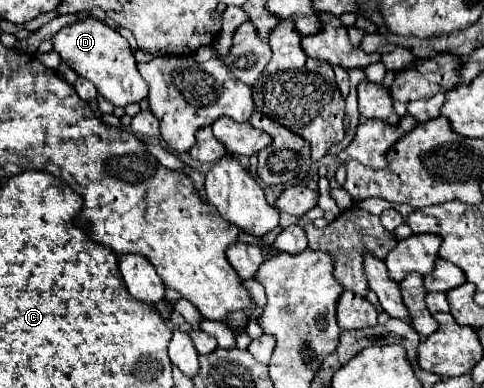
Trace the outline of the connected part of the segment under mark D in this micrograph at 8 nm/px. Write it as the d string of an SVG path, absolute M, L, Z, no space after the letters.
M87 16L85 20L61 28L53 36L53 46L61 60L65 60L79 76L91 80L97 92L111 104L123 108L131 102L141 102L147 96L147 84L137 72L137 62L129 48L129 42L99 18Z

